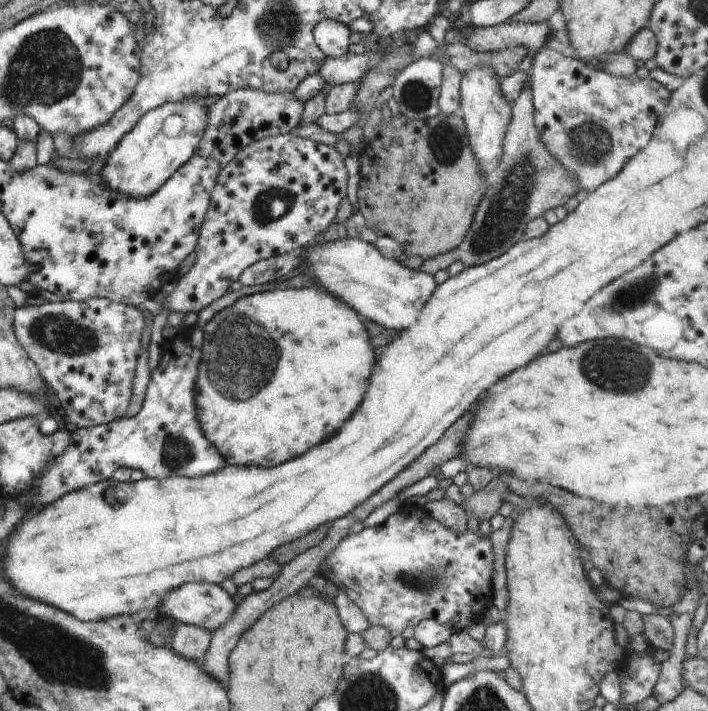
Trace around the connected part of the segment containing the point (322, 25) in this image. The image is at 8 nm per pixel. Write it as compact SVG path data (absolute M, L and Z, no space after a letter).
M326 19L320 20L312 31L316 44L327 57L336 58L348 53L352 32L348 25Z

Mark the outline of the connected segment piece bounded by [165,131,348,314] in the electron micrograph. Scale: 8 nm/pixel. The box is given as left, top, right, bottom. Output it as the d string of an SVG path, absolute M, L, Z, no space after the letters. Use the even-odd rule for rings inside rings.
M293 131L276 137L266 137L248 144L248 146L240 150L240 152L236 154L226 166L221 167L217 179L215 180L216 184L214 185L210 197L210 204L208 205L208 210L206 211L199 232L195 250L196 262L194 262L194 266L192 266L189 271L182 273L177 281L176 290L168 295L165 304L170 306L171 312L180 312L184 314L187 314L188 312L198 313L202 308L206 308L206 306L212 304L214 300L218 300L218 298L224 296L225 292L229 292L228 288L230 288L236 280L239 280L239 276L244 270L249 266L252 266L255 262L270 258L277 254L302 252L304 248L306 249L306 247L308 247L308 244L310 244L312 240L316 240L318 234L323 233L328 226L335 221L336 211L340 206L340 202L342 202L342 198L347 195L347 179L348 176L346 167L344 166L344 158L342 158L335 147L326 146L310 139L304 139Z

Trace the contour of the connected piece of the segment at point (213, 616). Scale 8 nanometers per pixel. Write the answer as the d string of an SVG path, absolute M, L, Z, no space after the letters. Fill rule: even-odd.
M183 584L164 598L160 609L177 623L205 627L214 632L234 618L237 605L232 597L220 585Z

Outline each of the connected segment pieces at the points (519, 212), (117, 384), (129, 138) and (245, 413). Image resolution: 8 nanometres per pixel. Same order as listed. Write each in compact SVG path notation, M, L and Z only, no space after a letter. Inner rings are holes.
M525 86L524 90L520 92L518 98L511 105L512 118L504 137L503 142L503 157L498 164L498 172L494 176L492 186L486 187L486 194L482 197L480 204L475 212L475 220L472 221L471 227L468 229L464 240L454 250L440 254L434 258L424 259L422 266L418 268L420 271L426 272L434 276L440 270L446 270L450 264L460 261L467 267L484 264L508 250L509 246L524 240L525 226L528 222L536 220L536 218L543 218L548 210L554 210L558 206L566 204L569 198L575 196L578 182L568 174L568 170L556 160L556 156L552 156L548 152L548 148L542 138L540 138L540 131L534 124L534 109L532 102L532 92L529 86Z
M108 299L25 305L14 320L15 334L23 349L58 396L67 420L77 428L107 425L126 414L142 328L142 312L137 307Z
M192 98L188 102L165 102L159 107L144 113L136 126L120 139L115 150L106 158L100 178L104 186L129 196L130 198L146 198L152 196L172 174L194 156L206 126L207 100ZM178 114L184 120L184 128L177 136L167 136L162 126L168 116Z
M319 286L275 289L239 298L232 306L217 312L207 322L203 337L195 388L196 412L204 436L224 458L225 465L275 467L298 458L313 446L318 446L320 442L332 438L332 435L336 434L336 430L340 430L342 424L352 416L352 412L356 410L357 406L360 406L360 402L364 398L364 390L368 386L368 378L372 376L374 364L377 362L374 358L374 346L370 342L370 337L359 314L348 304L344 304L339 298L336 298L334 294L330 294Z

